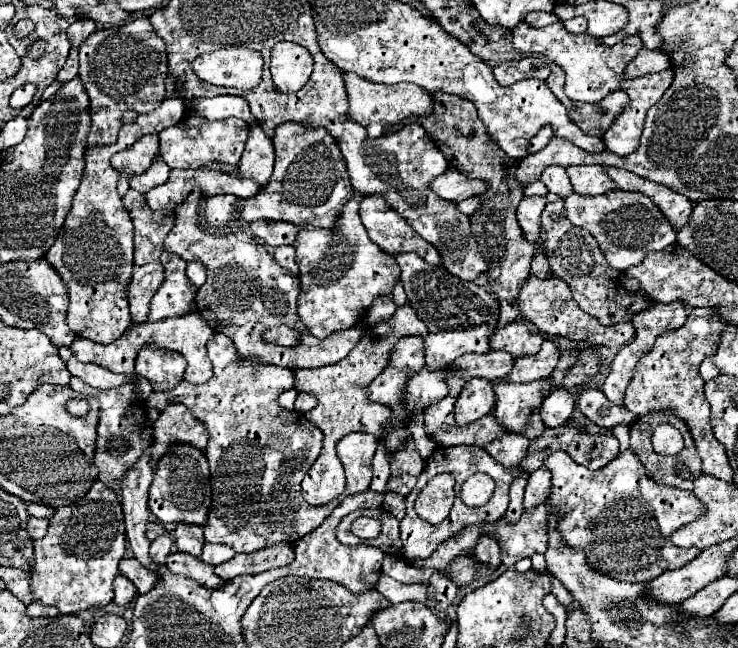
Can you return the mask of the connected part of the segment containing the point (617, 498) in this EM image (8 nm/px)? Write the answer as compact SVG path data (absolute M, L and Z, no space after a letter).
M557 450L545 458L551 474L551 494L547 512L559 514L561 538L587 554L589 566L601 574L623 582L649 582L667 570L689 564L701 550L681 550L671 542L671 534L705 514L705 506L693 492L661 486L651 480L633 450L621 452L605 468L591 472Z

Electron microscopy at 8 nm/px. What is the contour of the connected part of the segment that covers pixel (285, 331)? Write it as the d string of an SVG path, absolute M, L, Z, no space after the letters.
M277 326L277 328L269 328L263 332L263 340L265 342L273 342L279 346L299 346L301 344L301 334L295 328L289 326Z

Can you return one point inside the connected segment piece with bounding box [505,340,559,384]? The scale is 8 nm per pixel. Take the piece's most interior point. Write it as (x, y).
(526, 369)

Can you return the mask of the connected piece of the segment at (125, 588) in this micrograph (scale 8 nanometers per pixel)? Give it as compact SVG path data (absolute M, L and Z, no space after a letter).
M119 574L119 576L115 578L115 582L113 582L113 590L115 590L113 602L115 602L117 606L127 606L127 604L135 598L135 594L137 594L133 582L127 580L127 578L121 576L121 574Z

